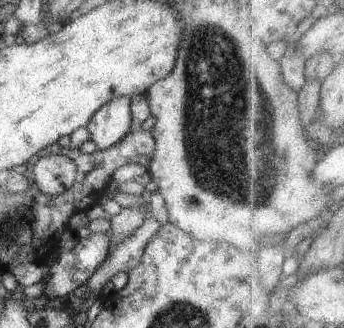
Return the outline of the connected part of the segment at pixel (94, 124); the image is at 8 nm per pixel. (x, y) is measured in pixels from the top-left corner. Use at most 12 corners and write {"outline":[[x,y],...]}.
{"outline":[[131,98],[102,105],[85,127],[96,149],[124,141]]}

